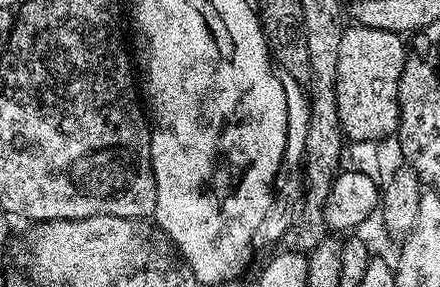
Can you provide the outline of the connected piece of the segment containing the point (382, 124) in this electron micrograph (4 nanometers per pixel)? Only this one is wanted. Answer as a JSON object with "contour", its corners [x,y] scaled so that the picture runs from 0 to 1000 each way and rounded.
{"contour":[[[811,84],[789,87],[780,101],[773,125],[773,181],[764,209],[764,376],[773,404],[780,470],[795,495],[859,495],[902,456],[909,404],[905,310],[925,185],[927,160],[911,118]]]}

